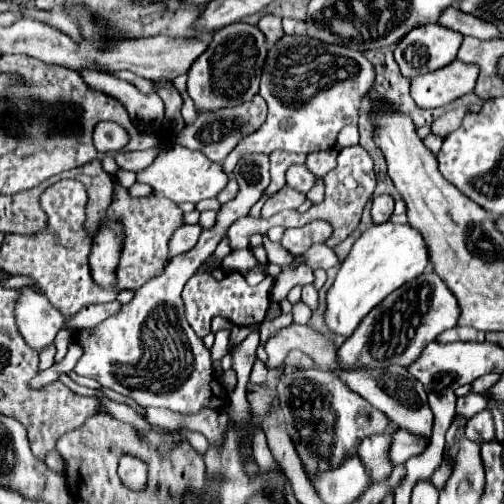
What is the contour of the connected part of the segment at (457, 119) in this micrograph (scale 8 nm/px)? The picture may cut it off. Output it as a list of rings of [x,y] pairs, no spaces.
[[[455,107],[455,109],[443,113],[441,117],[437,117],[437,119],[433,121],[433,125],[431,125],[431,131],[433,131],[435,135],[445,137],[447,133],[455,131],[455,127],[459,127],[459,123],[463,121],[465,115],[467,115],[467,109],[465,109],[465,107]]]

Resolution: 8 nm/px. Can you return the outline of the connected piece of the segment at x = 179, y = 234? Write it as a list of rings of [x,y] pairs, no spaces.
[[[183,225],[183,227],[179,227],[179,231],[175,231],[175,235],[173,235],[171,243],[169,243],[169,257],[167,257],[167,261],[171,257],[175,257],[179,253],[185,253],[191,247],[195,247],[201,231],[203,229],[199,225]]]

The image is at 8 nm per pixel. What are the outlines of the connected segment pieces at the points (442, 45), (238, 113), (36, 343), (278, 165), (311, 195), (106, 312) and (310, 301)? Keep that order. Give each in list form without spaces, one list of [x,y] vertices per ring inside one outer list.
[[[437,23],[423,25],[407,33],[397,43],[395,61],[401,69],[401,75],[407,79],[425,75],[455,61],[461,41],[461,33],[449,31]]]
[[[255,95],[251,101],[247,101],[247,103],[239,105],[239,107],[219,109],[215,113],[199,115],[193,125],[187,125],[183,131],[173,135],[173,143],[179,143],[179,145],[183,145],[187,149],[201,151],[203,155],[207,155],[207,159],[211,159],[215,163],[223,163],[223,159],[235,149],[239,139],[245,137],[245,135],[255,133],[263,125],[265,117],[267,117],[267,103],[263,101],[261,95]]]
[[[31,287],[19,289],[19,297],[15,299],[13,315],[17,319],[19,333],[37,353],[41,353],[45,347],[49,347],[53,343],[57,331],[65,323],[61,311],[57,311],[47,301],[47,297],[39,295]]]
[[[273,151],[271,155],[271,183],[265,189],[265,195],[271,197],[273,193],[277,193],[283,185],[285,185],[285,171],[289,165],[293,163],[305,163],[305,155],[297,155],[297,153],[285,153],[285,151]]]
[[[317,179],[317,185],[306,194],[306,197],[315,205],[315,203],[321,203],[323,201],[324,195],[325,185],[323,185],[323,179]]]
[[[111,301],[111,303],[101,303],[101,305],[87,305],[83,307],[83,311],[79,311],[79,315],[75,315],[75,319],[69,319],[69,329],[85,329],[85,327],[95,327],[101,321],[105,321],[107,317],[115,315],[119,311],[121,303],[119,301]]]
[[[305,285],[303,287],[303,303],[315,311],[317,309],[317,303],[319,303],[319,297],[317,297],[317,289],[313,285]]]

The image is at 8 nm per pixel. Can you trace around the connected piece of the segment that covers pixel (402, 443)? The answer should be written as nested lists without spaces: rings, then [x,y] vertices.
[[[397,429],[393,433],[393,439],[391,439],[389,455],[391,455],[393,465],[403,465],[409,457],[423,453],[425,447],[427,447],[427,439],[425,437],[419,437],[419,435],[413,435],[409,431]]]

